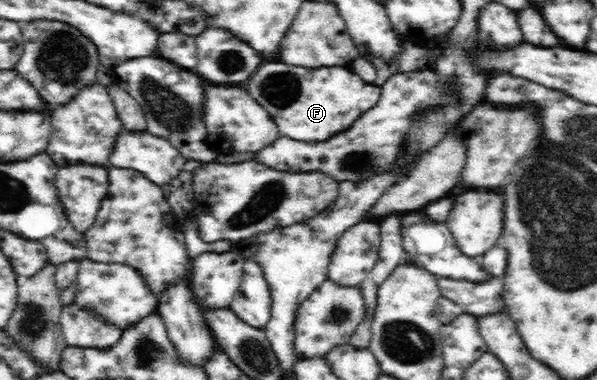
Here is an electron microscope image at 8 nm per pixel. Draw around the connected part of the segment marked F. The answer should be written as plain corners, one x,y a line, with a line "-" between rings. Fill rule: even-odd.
267,62
251,76
251,80
247,82
247,92
272,116
283,136
289,136
293,140
323,142
347,130
353,124
353,120
361,116
361,112
373,108
380,99
381,87
366,83
348,66
297,68
283,62

